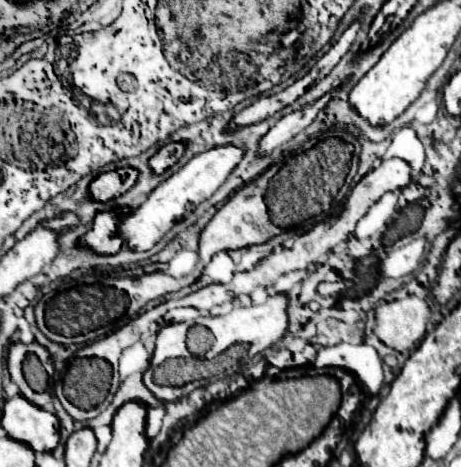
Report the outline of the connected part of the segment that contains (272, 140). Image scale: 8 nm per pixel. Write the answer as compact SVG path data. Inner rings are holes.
M340 87L332 89L330 93L322 95L322 97L316 99L314 103L302 107L300 111L294 111L294 113L288 113L288 115L280 117L278 123L276 123L276 125L264 135L264 139L260 141L260 153L262 153L262 155L264 155L264 153L272 153L274 147L278 147L278 145L290 141L296 133L300 133L302 129L306 129L306 127L312 123L312 119L316 117L316 113L318 113L320 109L324 109L326 103L328 103L338 91L340 91Z

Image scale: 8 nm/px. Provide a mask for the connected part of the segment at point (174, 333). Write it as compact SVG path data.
M168 323L160 329L156 339L156 349L150 361L152 373L160 363L164 363L170 357L188 357L186 331L188 331L188 323Z

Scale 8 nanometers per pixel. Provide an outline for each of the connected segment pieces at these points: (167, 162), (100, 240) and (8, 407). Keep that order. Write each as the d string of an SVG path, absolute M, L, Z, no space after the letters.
M172 141L160 147L160 151L150 159L150 167L154 173L164 173L168 167L176 165L178 159L186 151L186 141Z
M114 207L110 211L100 211L94 219L94 229L82 237L82 245L88 245L102 255L118 253L122 247L122 235L118 233L118 225L122 217L130 213L134 213L132 207Z
M14 395L6 401L2 427L12 439L28 443L34 451L52 451L60 439L58 417L34 405L24 395Z

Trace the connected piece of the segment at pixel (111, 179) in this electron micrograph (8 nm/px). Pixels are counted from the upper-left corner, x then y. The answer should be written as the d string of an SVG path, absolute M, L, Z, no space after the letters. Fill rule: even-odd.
M122 167L122 169L100 173L90 183L90 195L96 201L114 199L114 197L126 193L136 183L136 177L138 177L138 171L134 167Z

